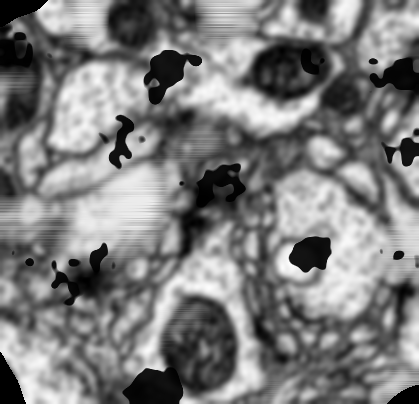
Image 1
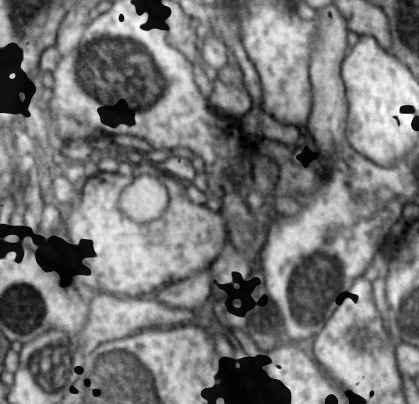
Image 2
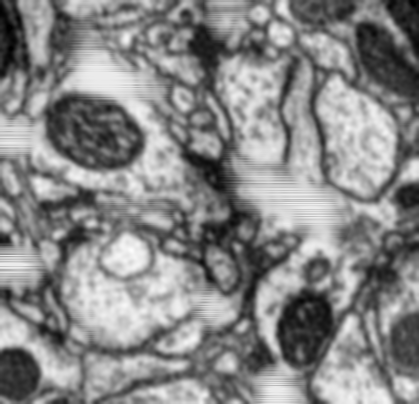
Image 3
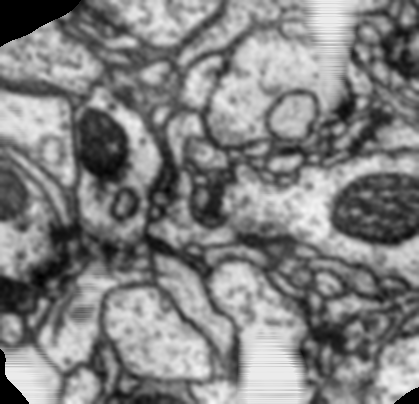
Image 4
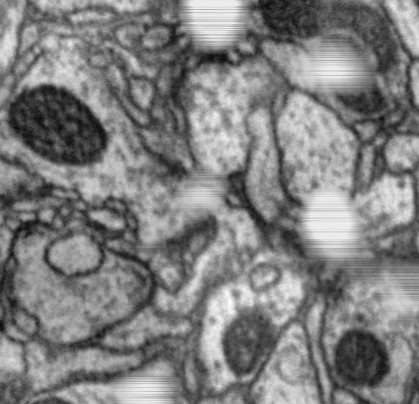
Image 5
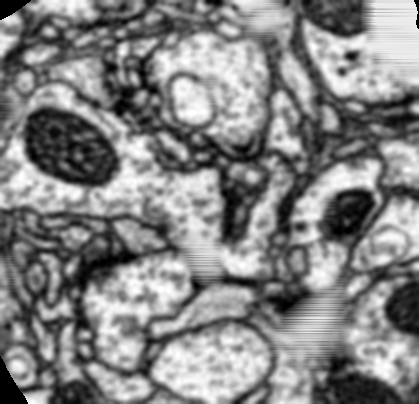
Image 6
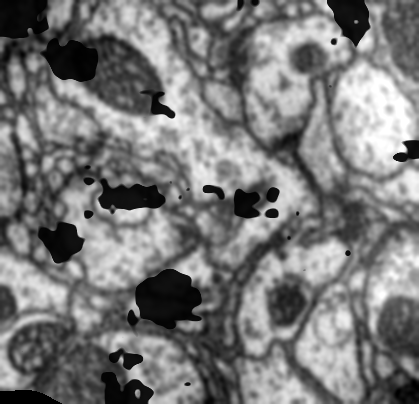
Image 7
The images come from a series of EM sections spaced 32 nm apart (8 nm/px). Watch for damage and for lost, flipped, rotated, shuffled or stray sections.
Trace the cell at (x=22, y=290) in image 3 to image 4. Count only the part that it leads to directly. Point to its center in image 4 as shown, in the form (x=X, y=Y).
(x=367, y=33)

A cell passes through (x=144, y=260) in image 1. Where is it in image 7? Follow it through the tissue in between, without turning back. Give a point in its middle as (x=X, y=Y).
(x=198, y=38)

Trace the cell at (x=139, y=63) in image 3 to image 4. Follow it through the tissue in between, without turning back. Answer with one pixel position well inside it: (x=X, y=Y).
(x=359, y=279)

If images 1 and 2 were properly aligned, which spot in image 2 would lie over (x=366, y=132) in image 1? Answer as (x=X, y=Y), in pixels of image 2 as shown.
(x=224, y=323)

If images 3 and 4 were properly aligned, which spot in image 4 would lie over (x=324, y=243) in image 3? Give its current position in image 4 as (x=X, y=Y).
(x=129, y=230)

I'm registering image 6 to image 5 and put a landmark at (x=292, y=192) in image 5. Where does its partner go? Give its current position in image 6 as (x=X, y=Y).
(x=236, y=324)

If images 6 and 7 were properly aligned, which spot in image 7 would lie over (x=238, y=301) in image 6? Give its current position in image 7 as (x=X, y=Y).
(x=325, y=167)

